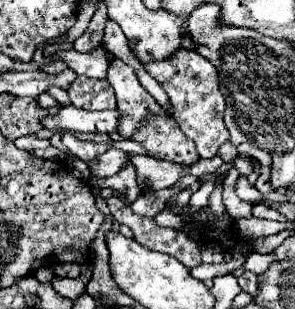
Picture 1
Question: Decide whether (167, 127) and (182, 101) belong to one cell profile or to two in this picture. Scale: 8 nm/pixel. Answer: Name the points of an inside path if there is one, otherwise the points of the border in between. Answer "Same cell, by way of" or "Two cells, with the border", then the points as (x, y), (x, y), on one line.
Two cells, with the border (172, 115), (175, 122), (178, 122), (183, 134), (186, 134), (187, 138), (190, 138), (195, 143), (200, 157)

